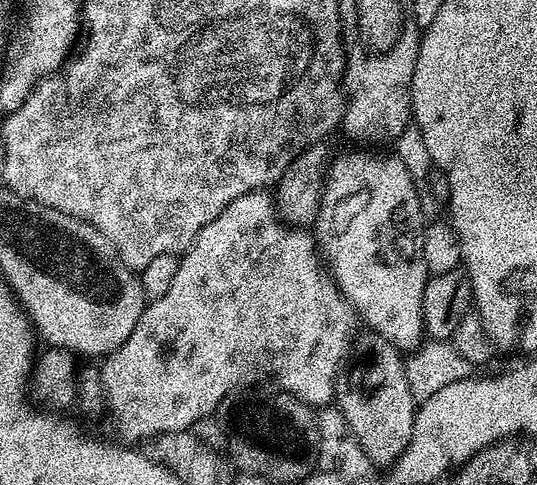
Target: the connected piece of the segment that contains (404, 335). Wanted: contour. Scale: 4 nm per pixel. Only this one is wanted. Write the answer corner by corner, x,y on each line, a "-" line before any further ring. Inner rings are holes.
388,151
364,152
368,153
344,153
331,158
324,191
320,195
321,207
314,222
318,245
326,258
327,272
355,309
357,318
363,324
365,321
375,336
386,339
394,348
415,351
426,337
422,319
422,291
430,276
422,255
426,219
418,207
412,169
404,166
403,159
384,153

